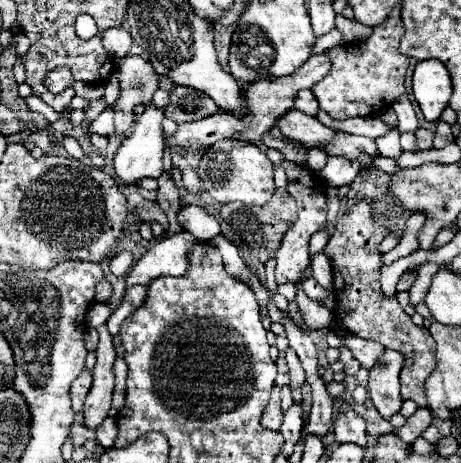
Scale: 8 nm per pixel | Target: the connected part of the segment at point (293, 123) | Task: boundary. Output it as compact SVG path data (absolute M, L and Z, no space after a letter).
M292 108L290 112L286 112L276 126L280 128L280 132L290 138L296 140L304 146L314 146L320 148L322 144L328 144L328 140L332 140L332 136L336 134L332 128L324 126L318 118L312 118L296 108Z

